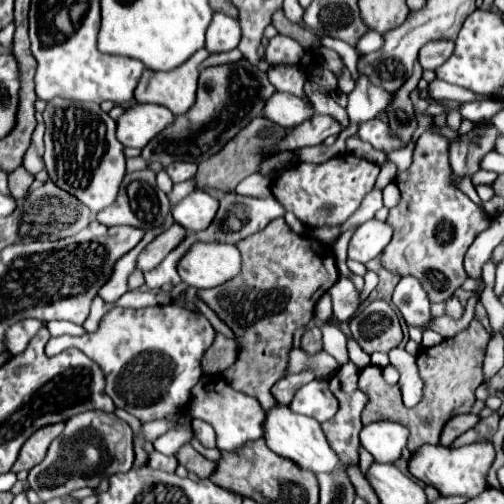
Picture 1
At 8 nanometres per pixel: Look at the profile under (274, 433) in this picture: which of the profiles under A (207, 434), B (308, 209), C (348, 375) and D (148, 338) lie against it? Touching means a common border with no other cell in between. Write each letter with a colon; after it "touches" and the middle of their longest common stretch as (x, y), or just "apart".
A: apart
B: apart
C: touches (329, 445)
D: apart

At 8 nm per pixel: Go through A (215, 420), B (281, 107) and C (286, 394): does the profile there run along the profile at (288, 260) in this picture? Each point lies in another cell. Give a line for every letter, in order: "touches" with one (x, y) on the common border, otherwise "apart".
A: touches (243, 393)
B: apart
C: touches (271, 388)

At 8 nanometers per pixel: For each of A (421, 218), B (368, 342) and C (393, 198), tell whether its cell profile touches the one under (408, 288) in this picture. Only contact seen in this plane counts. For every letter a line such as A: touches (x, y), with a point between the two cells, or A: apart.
A: touches (421, 286)
B: touches (394, 307)
C: apart

